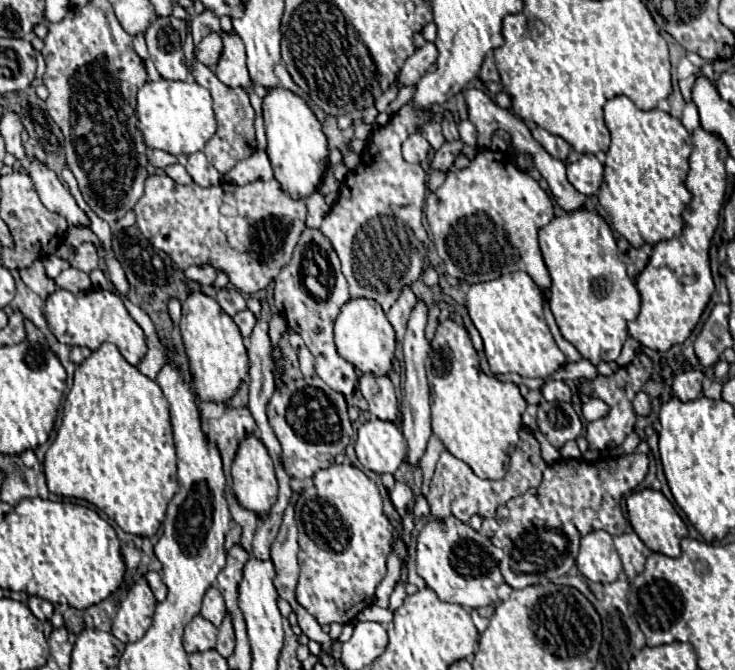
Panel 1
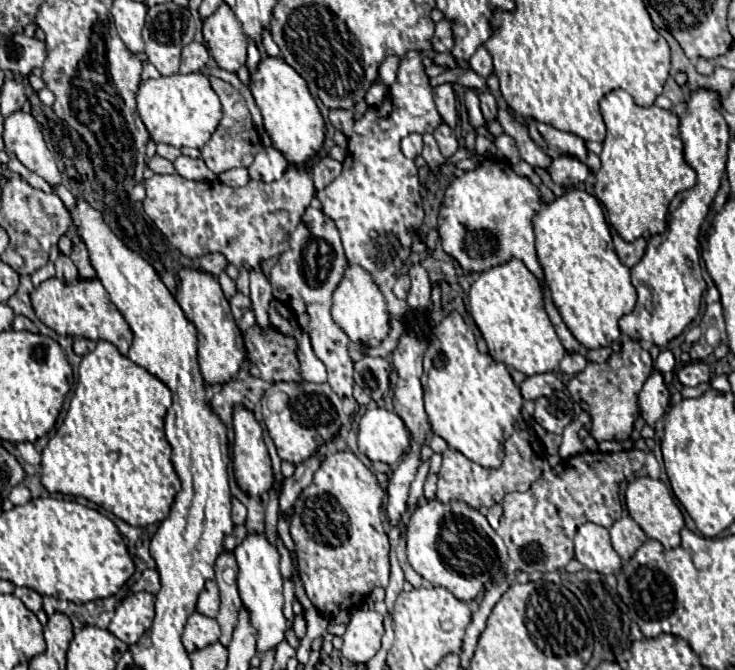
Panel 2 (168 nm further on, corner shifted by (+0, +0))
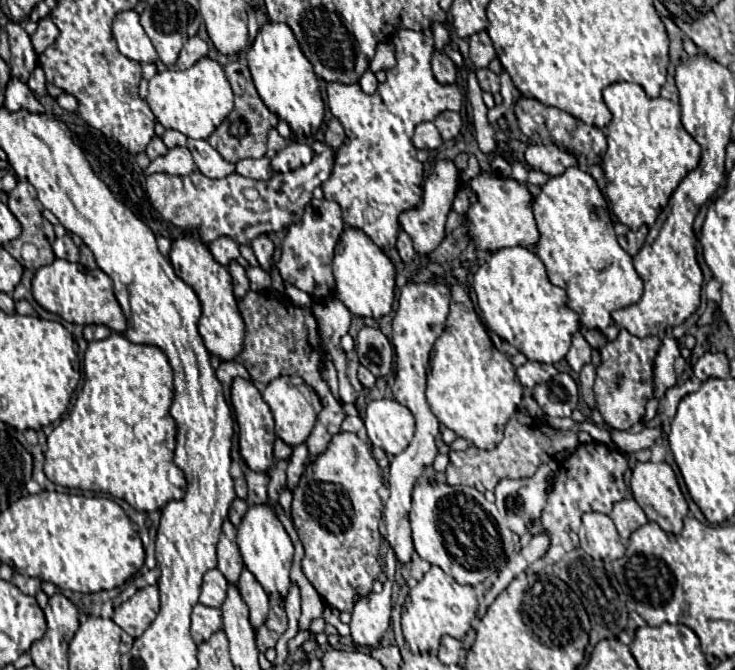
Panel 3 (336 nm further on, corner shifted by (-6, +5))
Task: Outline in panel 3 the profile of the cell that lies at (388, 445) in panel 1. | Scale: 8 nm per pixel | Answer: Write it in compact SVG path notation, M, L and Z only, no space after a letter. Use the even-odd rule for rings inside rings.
M372 400L366 406L364 424L372 446L382 448L388 456L402 452L414 436L412 412L396 400Z

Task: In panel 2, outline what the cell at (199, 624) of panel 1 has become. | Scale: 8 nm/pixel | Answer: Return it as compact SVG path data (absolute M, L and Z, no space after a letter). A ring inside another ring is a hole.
M192 613L188 617L188 623L182 633L182 643L188 653L194 649L204 649L210 643L216 643L220 637L220 627L214 619L202 615L202 613Z

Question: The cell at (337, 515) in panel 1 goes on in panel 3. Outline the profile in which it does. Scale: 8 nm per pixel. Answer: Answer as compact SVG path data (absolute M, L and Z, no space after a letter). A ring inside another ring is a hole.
M340 432L332 438L326 452L316 462L312 462L310 468L306 466L302 480L294 490L292 520L306 550L302 560L302 570L308 582L326 600L326 604L332 608L338 608L340 612L352 610L354 606L352 598L356 594L368 596L372 592L372 584L382 572L382 566L378 562L380 544L382 544L382 534L380 534L382 500L378 496L378 490L384 484L382 476L383 472L376 464L370 448L356 434Z

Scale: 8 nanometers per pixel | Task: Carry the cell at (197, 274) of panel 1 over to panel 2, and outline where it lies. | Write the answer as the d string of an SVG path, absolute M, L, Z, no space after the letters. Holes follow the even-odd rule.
M222 253L202 255L202 257L198 259L198 263L200 263L200 269L204 269L204 271L208 271L208 273L212 273L212 275L220 275L220 273L226 269L226 265L228 265L228 261L226 261L226 257L224 257Z

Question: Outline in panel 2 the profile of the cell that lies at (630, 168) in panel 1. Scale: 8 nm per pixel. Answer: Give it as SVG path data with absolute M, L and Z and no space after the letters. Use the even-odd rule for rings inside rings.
M622 89L604 95L600 111L608 133L600 153L602 167L594 175L594 195L606 207L608 221L622 239L650 239L666 229L666 213L672 197L696 183L696 173L684 159L678 115L656 105L640 107Z

